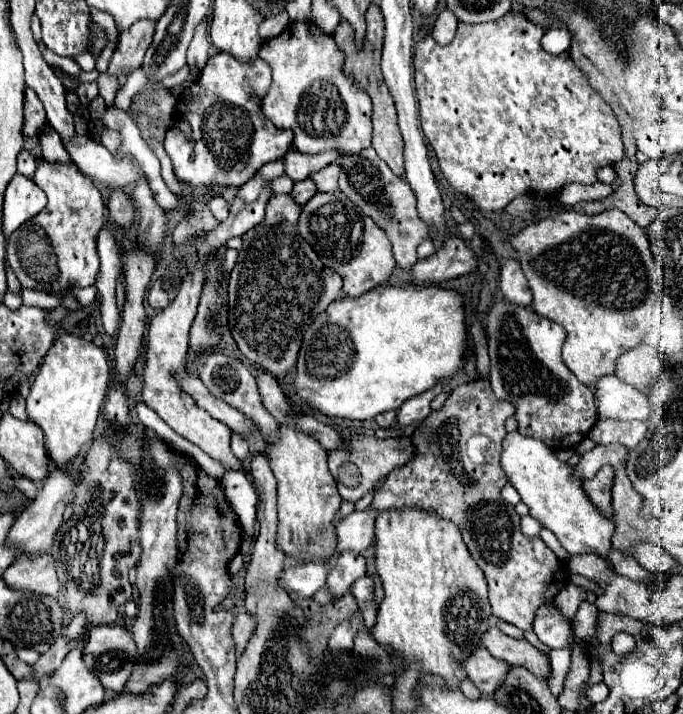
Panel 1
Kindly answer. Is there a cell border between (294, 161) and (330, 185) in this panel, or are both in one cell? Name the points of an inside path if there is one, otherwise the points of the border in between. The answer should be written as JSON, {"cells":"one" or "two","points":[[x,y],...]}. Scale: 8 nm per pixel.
{"cells":"two","points":[[311,178],[312,174],[318,173],[318,170],[324,169],[327,165],[336,162],[339,163]]}

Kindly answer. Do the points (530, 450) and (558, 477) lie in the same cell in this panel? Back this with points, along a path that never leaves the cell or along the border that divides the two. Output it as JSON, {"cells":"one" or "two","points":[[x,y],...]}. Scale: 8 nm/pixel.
{"cells":"one","points":[[547,460]]}

